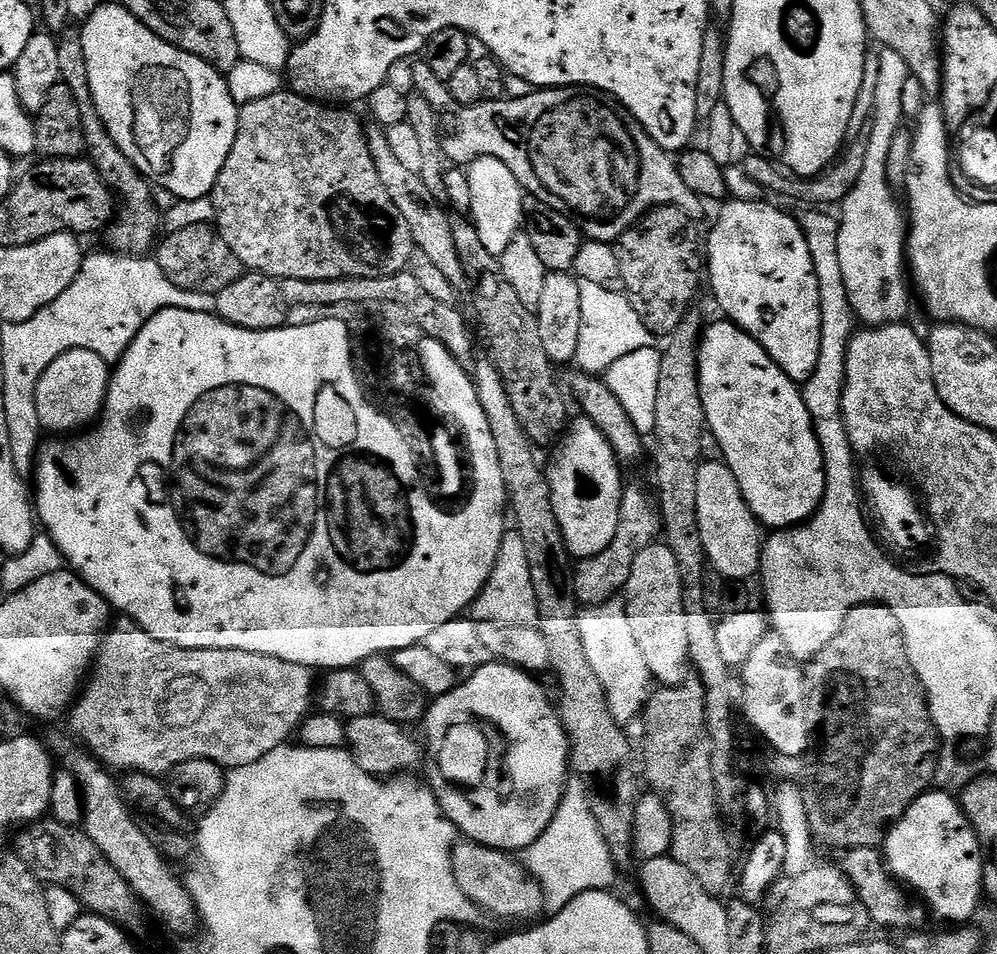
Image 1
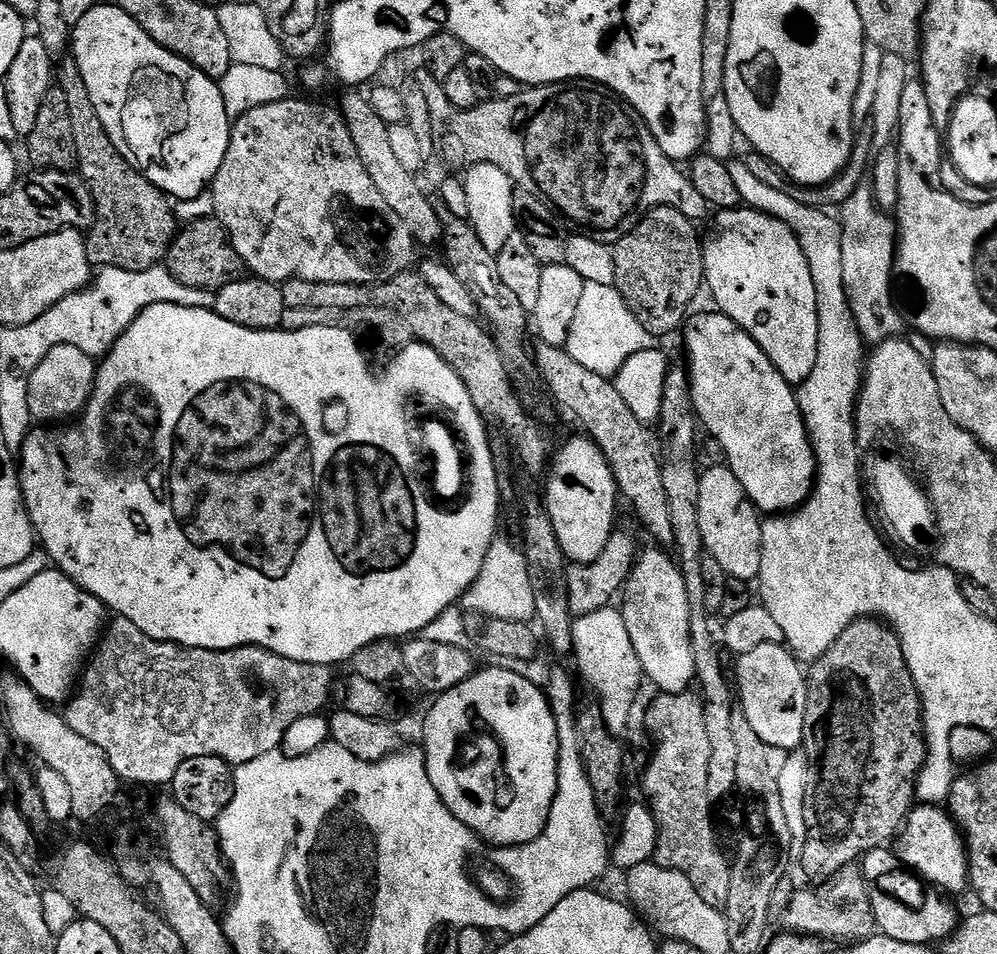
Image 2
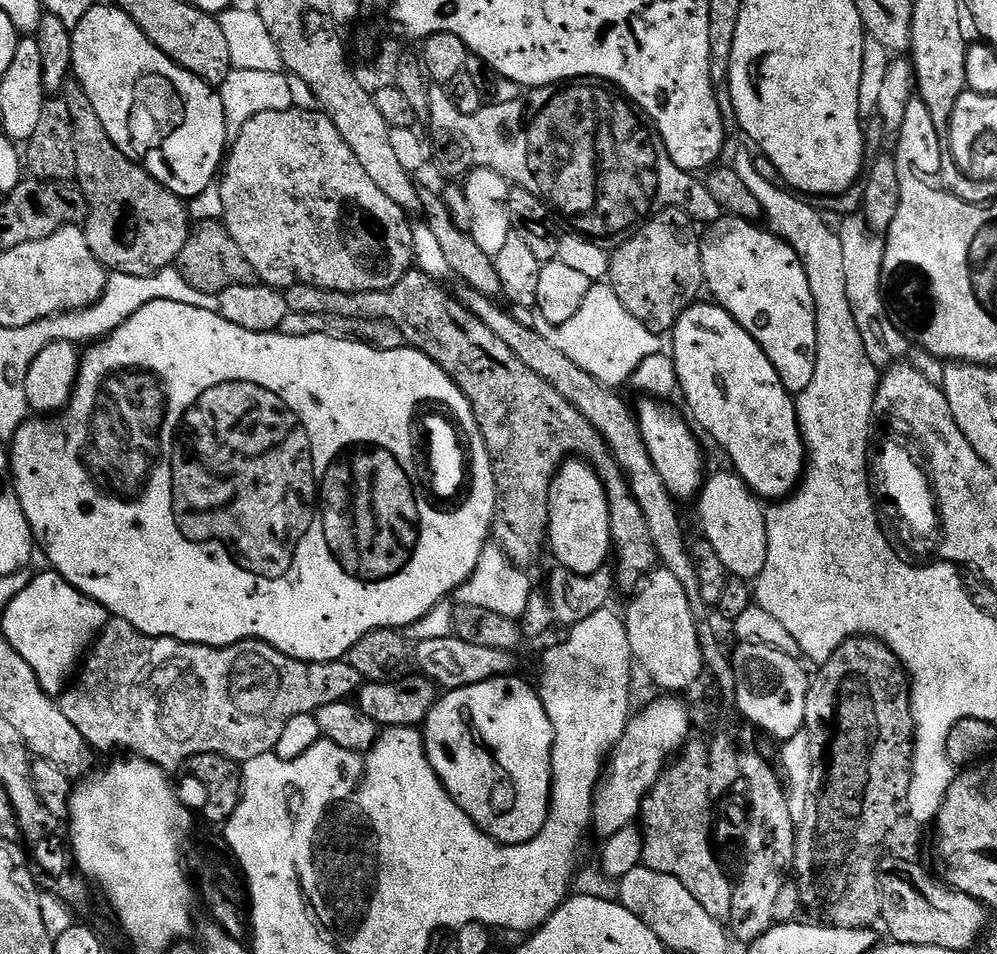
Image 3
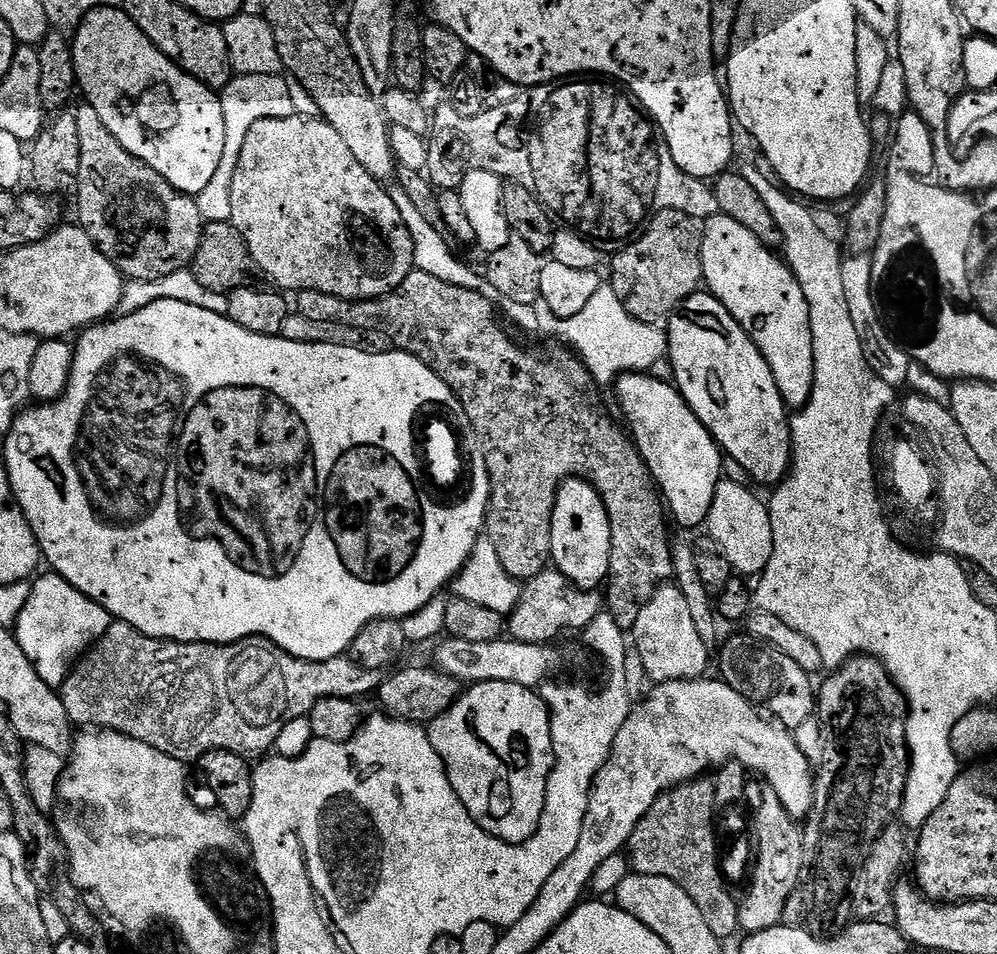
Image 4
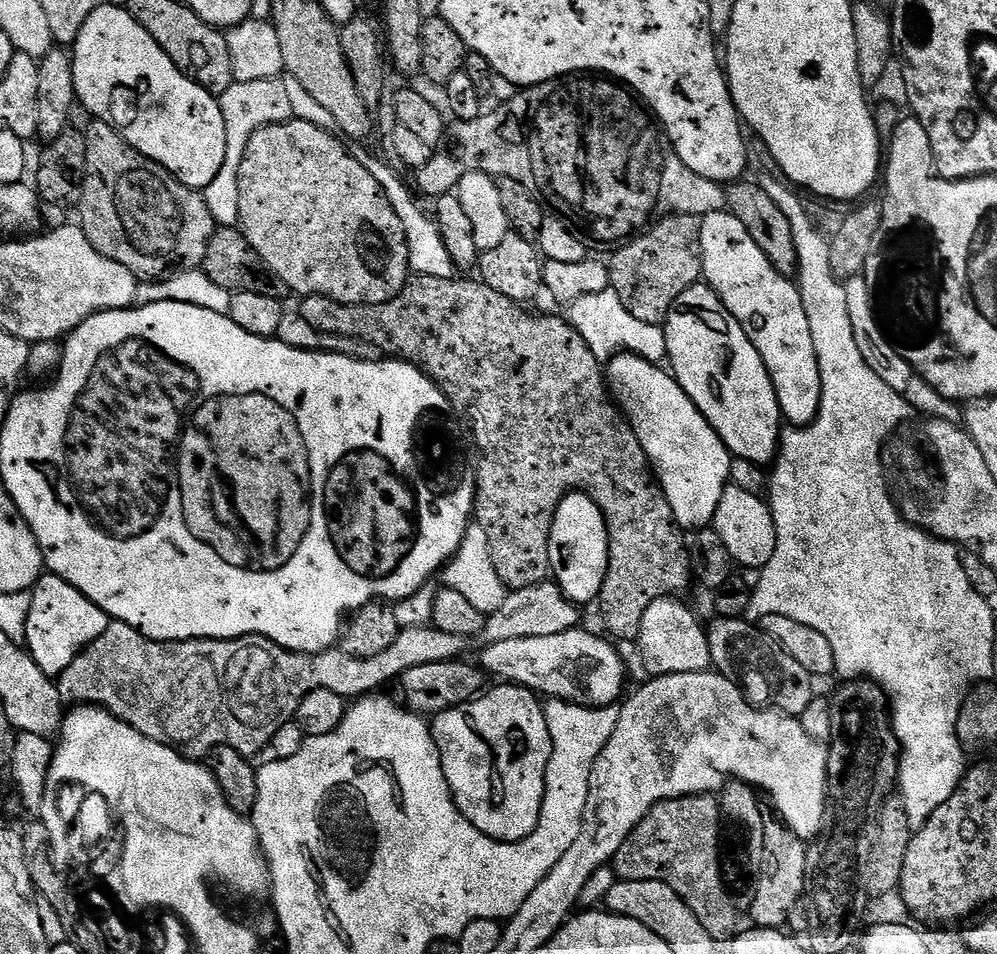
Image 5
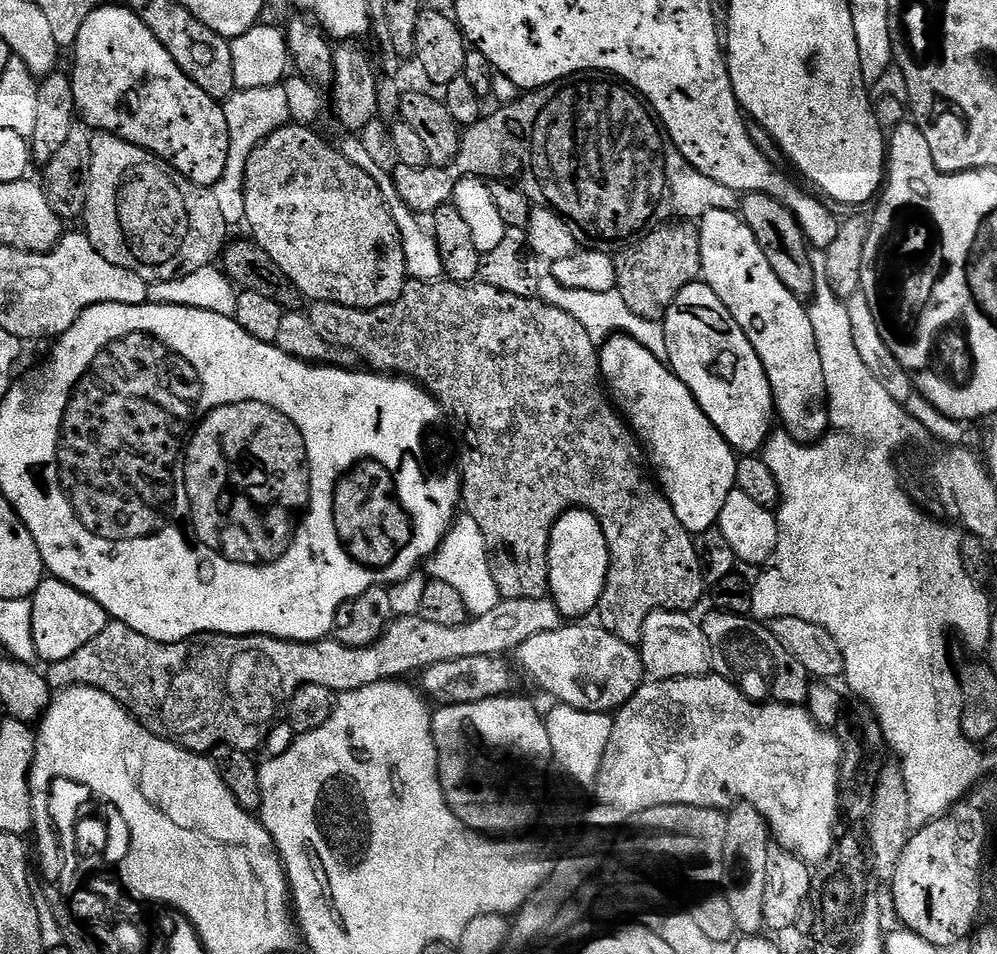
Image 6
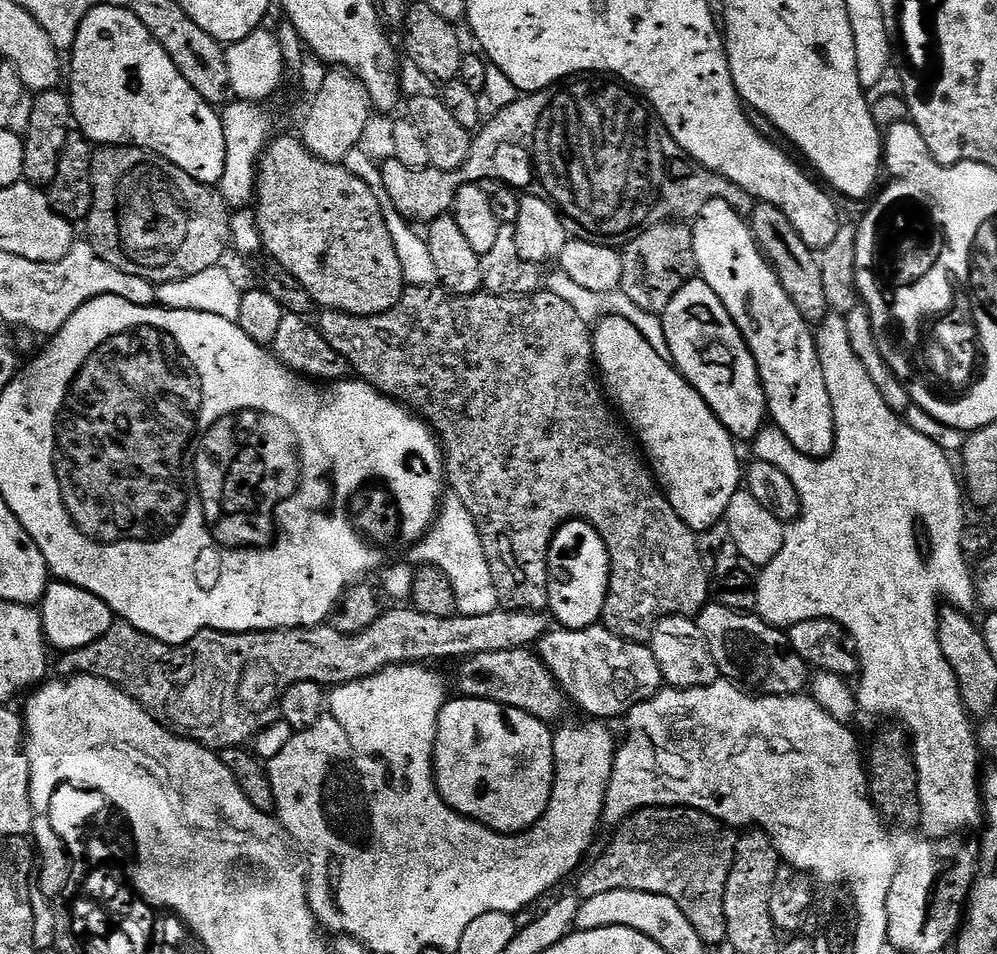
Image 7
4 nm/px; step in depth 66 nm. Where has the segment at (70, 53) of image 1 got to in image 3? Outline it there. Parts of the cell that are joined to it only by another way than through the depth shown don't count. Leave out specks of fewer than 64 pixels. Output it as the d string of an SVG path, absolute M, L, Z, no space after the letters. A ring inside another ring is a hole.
M69 83L62 98L70 106L70 122L74 126L74 146L78 158L76 180L88 203L88 219L83 229L86 242L90 242L90 250L105 269L131 276L153 276L163 268L173 267L179 261L190 235L189 205L159 184L143 164L131 160L122 154L122 150L118 150L118 146L114 146L114 142L110 142L110 134L106 134L102 118L98 118L90 98L79 83Z

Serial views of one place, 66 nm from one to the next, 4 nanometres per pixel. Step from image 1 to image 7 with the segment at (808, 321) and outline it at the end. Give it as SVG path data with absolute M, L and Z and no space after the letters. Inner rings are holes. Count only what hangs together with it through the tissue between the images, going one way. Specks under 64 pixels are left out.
M711 200L706 202L706 206L702 206L700 215L696 217L691 229L699 279L706 281L710 290L718 294L722 306L726 306L730 318L742 334L760 375L764 397L768 400L768 416L771 423L779 428L782 434L786 434L786 438L790 438L790 442L802 454L817 458L830 455L836 441L834 410L830 394L826 390L826 378L818 362L813 329L802 318L802 314L798 314L798 306L794 306L786 290L782 290L776 271L764 259L764 253L752 237L749 221L740 216L734 210L734 206L730 206L730 202Z

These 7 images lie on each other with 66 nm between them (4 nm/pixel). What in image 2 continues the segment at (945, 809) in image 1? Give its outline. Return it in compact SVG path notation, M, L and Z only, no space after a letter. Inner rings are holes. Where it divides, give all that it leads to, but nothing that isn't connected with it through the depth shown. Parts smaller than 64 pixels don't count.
M916 806L908 816L894 851L906 868L911 868L921 880L940 889L945 894L968 892L970 865L964 833L960 825L940 806Z

